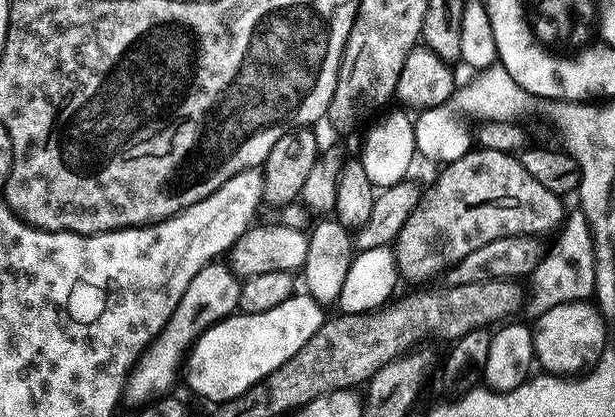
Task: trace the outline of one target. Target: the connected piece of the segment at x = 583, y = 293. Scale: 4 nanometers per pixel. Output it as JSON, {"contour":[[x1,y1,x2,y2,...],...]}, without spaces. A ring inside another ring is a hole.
{"contour":[[574,208,571,213,569,211,561,230,558,251,545,255,530,275,533,286,540,288,544,293,541,298,534,299,530,304,534,312,538,314,555,307,556,304,581,301,593,295,595,258,592,252,591,232,582,209]]}

